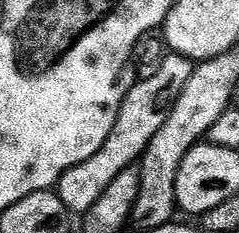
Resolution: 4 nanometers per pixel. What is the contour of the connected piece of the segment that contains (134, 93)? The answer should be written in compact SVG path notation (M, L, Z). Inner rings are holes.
M174 52L168 53L165 64L161 64L154 76L139 78L127 91L119 109L117 124L113 124L113 132L109 132L109 140L105 140L105 144L101 144L101 148L89 160L74 166L72 170L66 170L59 177L57 193L72 215L82 216L93 209L109 184L113 184L113 180L117 180L125 168L136 165L142 159L153 136L161 132L161 124L169 120L169 112L173 112L177 96L185 92L185 84L189 84L192 69L190 58L183 58Z

